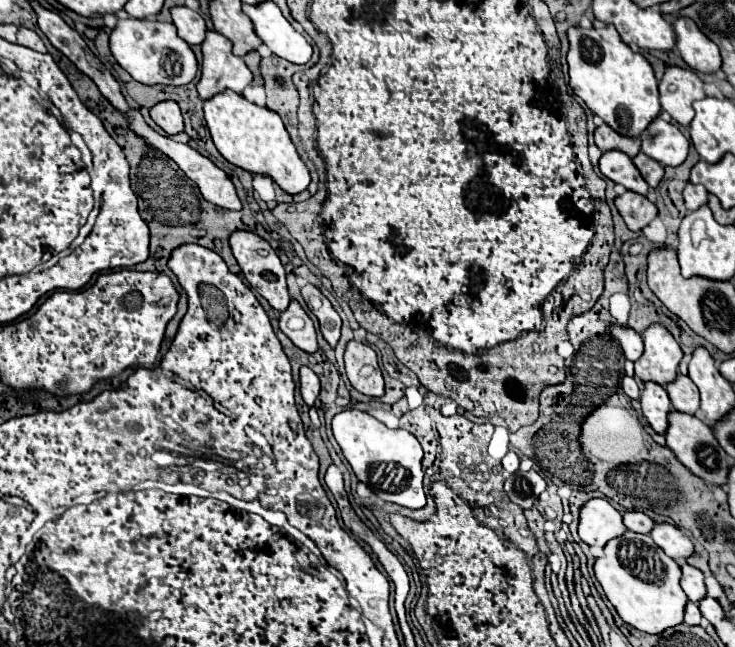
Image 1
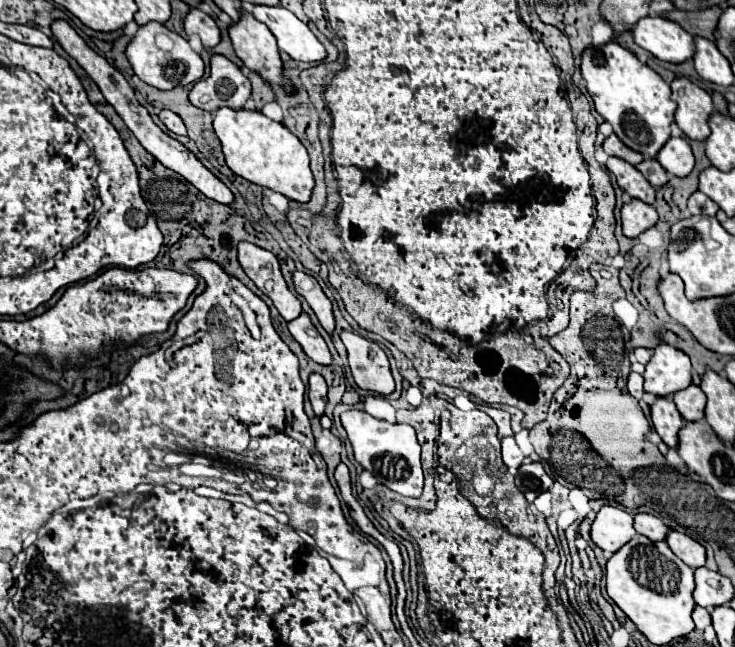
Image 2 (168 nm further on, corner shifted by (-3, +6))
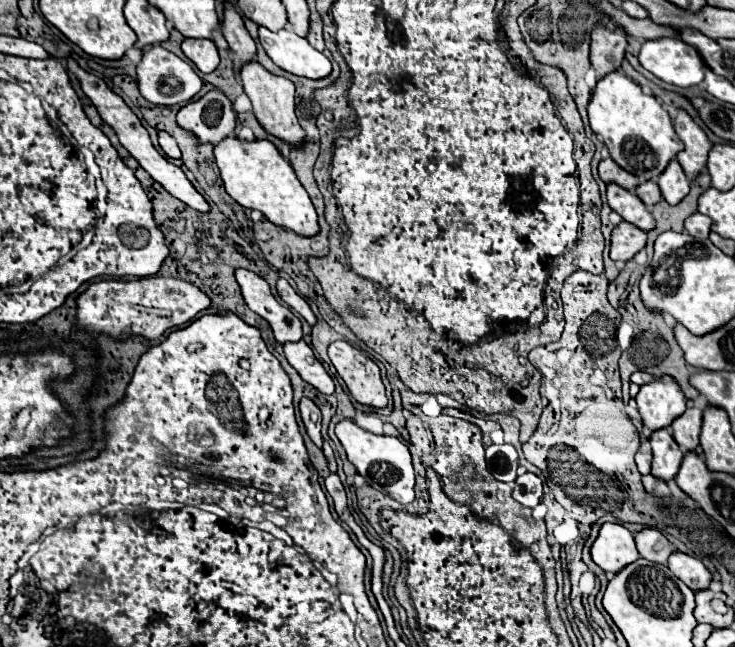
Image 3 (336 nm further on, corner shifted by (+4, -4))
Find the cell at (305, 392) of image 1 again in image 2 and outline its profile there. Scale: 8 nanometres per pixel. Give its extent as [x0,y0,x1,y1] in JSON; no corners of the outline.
[308,374,326,418]

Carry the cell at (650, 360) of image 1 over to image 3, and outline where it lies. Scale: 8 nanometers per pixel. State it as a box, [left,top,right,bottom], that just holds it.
[635,376,685,430]

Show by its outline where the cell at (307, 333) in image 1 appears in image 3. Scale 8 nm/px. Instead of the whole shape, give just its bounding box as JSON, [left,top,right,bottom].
[283,340,335,394]

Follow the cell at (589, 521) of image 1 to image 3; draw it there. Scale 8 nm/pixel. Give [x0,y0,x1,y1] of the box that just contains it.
[591,522,639,572]

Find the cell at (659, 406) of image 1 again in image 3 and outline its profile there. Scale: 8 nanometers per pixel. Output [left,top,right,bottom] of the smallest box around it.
[651,428,683,480]

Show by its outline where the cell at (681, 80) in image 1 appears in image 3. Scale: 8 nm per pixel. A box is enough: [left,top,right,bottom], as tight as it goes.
[675,108,711,180]

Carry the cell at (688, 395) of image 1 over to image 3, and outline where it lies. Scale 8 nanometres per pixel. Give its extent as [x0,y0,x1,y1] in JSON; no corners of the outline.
[671,408,701,452]

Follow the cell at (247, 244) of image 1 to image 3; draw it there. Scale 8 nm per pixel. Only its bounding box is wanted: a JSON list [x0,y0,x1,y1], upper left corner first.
[235,268,303,344]

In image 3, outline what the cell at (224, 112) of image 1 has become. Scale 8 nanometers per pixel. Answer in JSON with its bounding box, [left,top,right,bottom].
[215,136,319,236]

